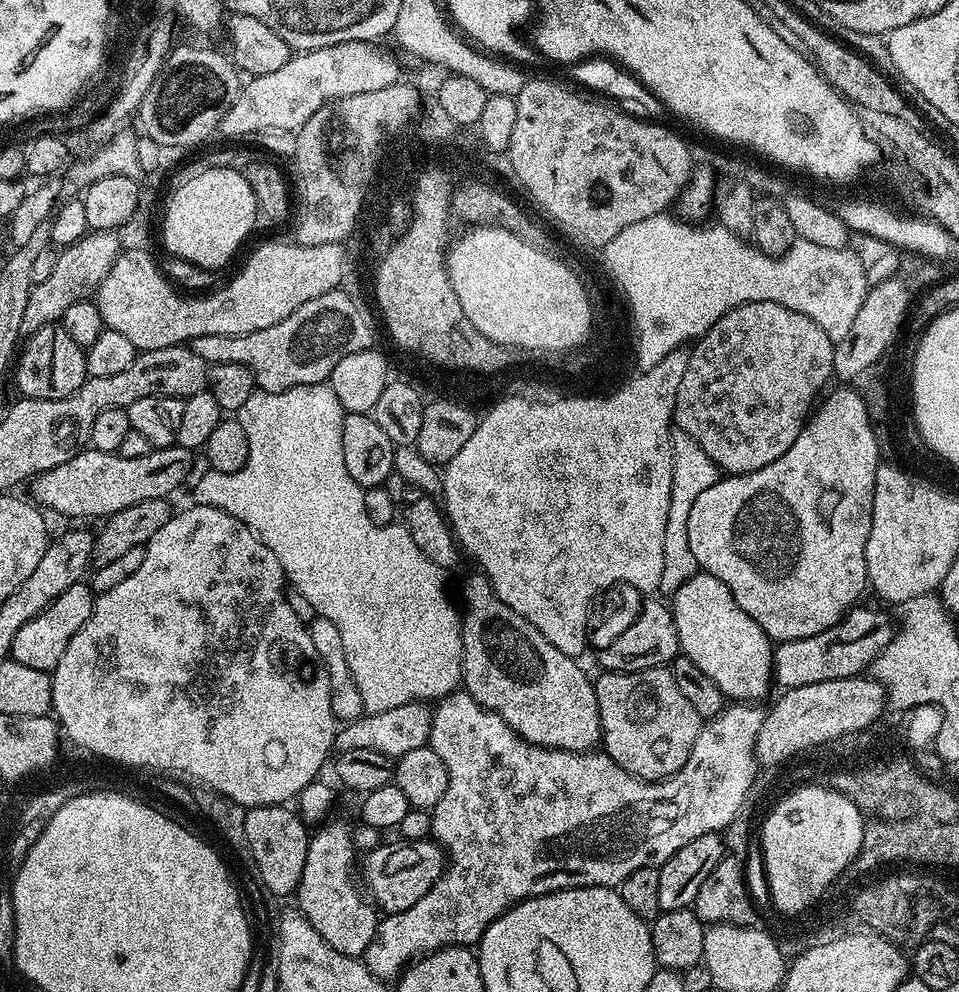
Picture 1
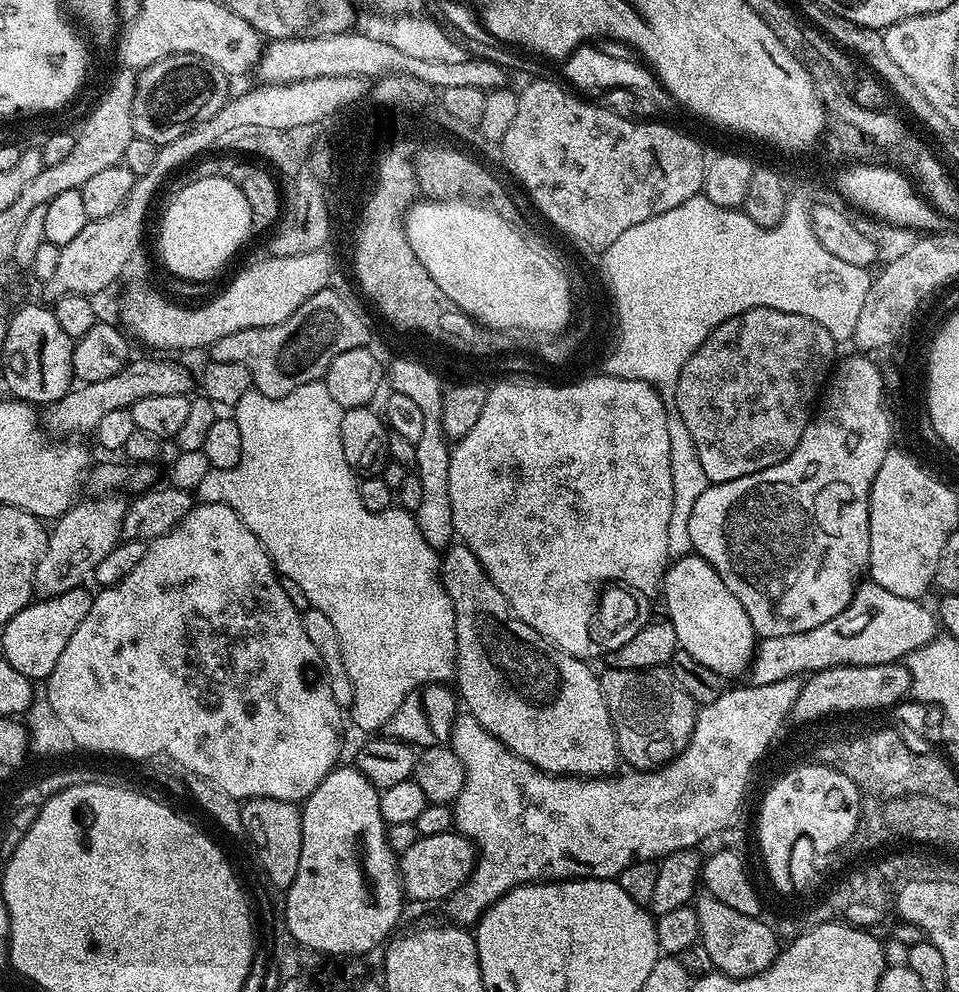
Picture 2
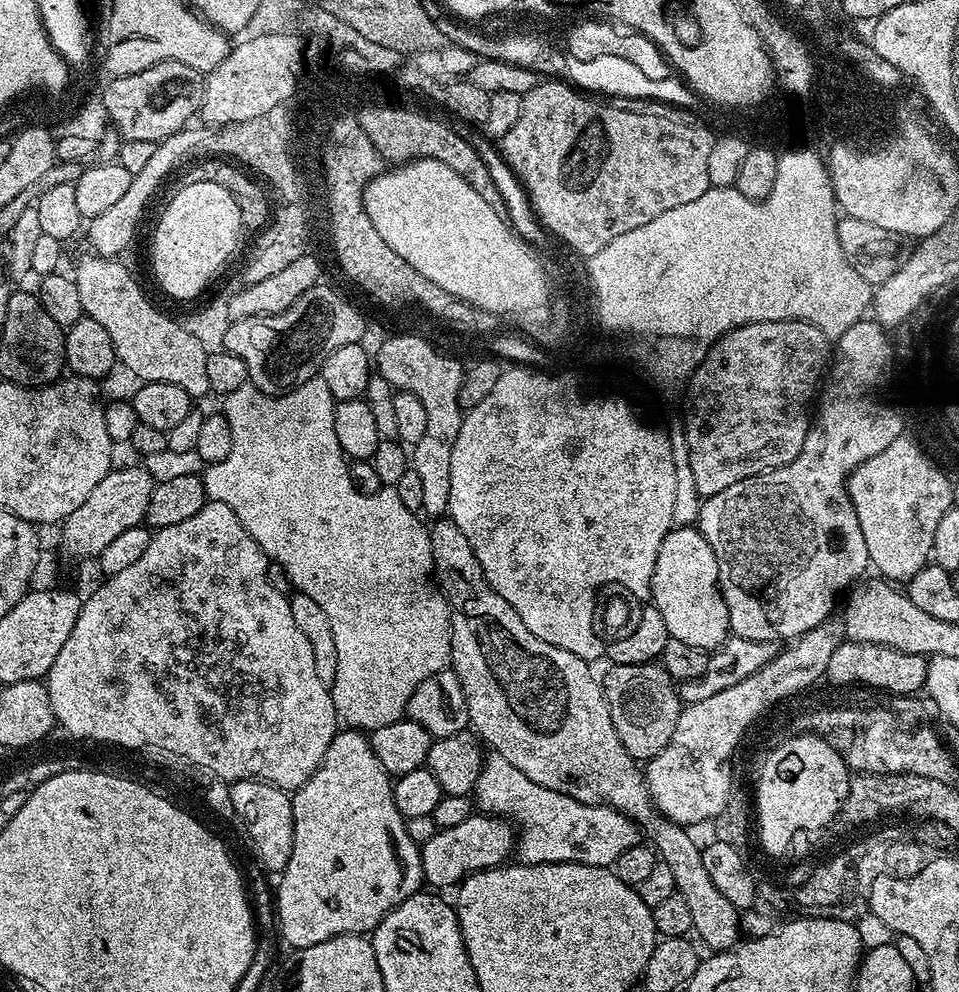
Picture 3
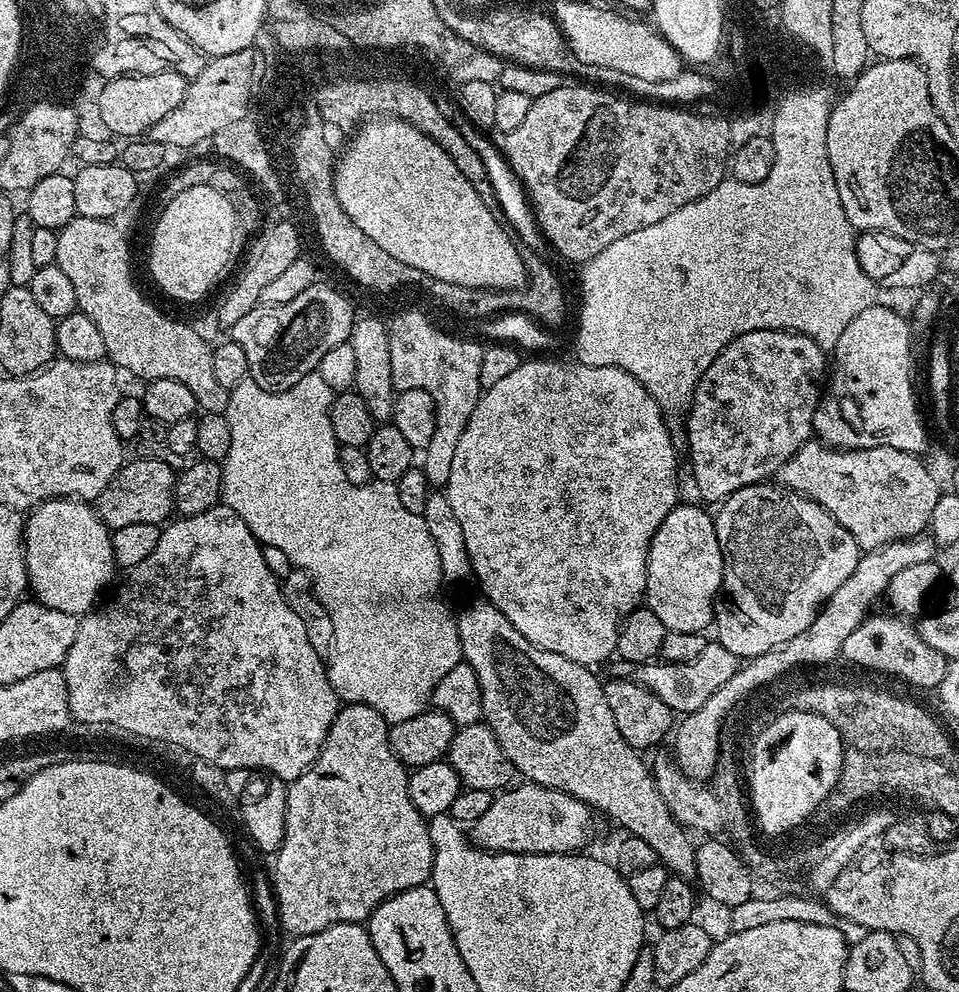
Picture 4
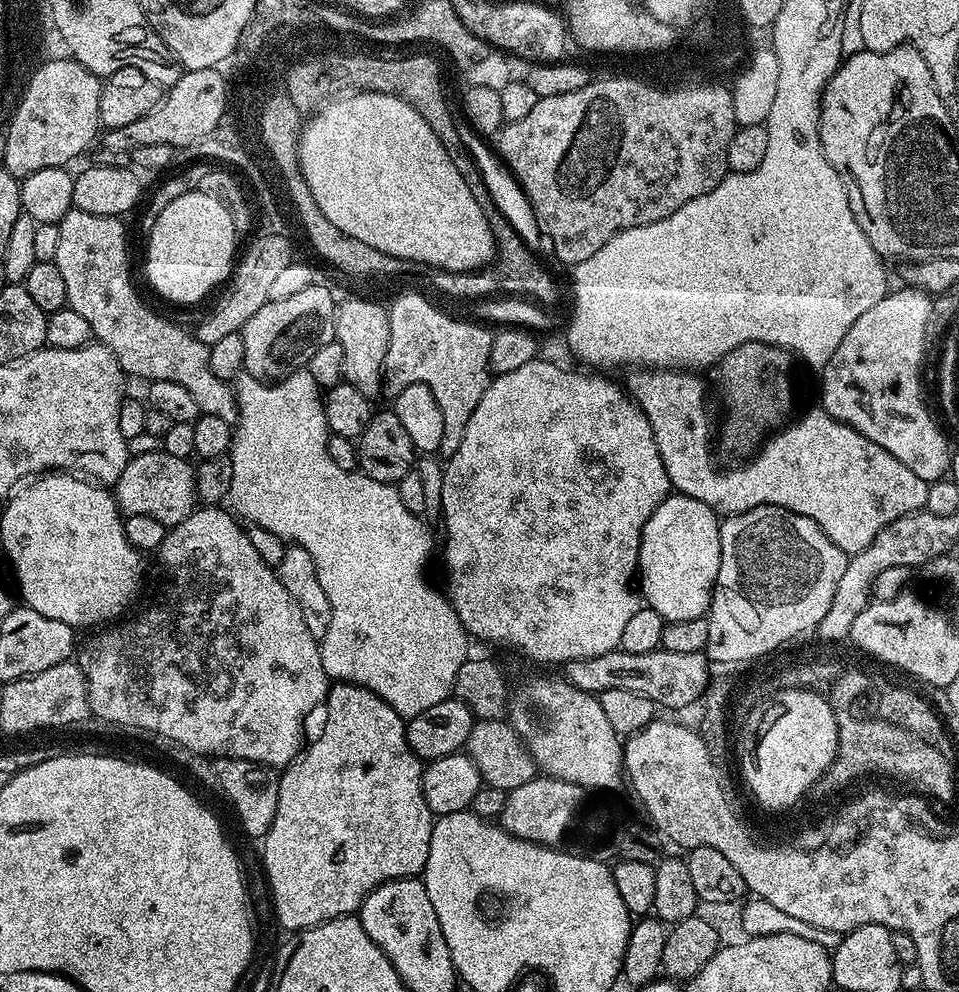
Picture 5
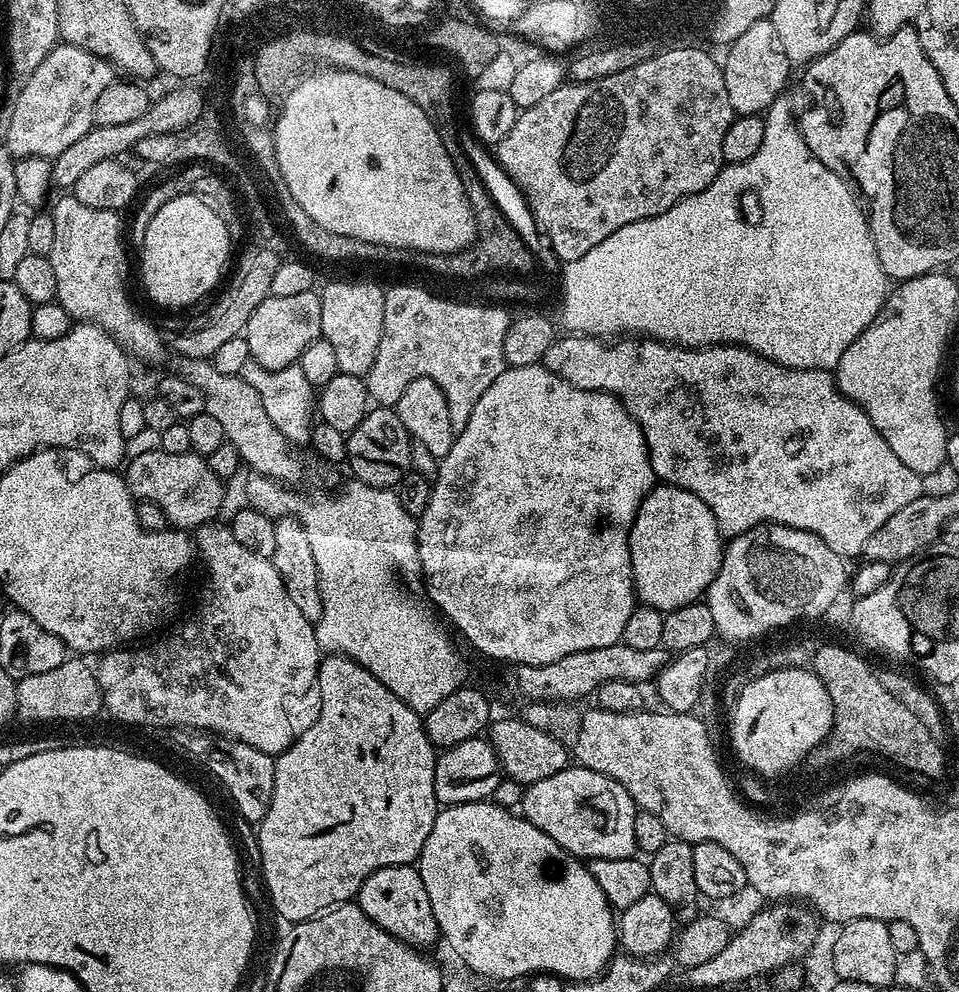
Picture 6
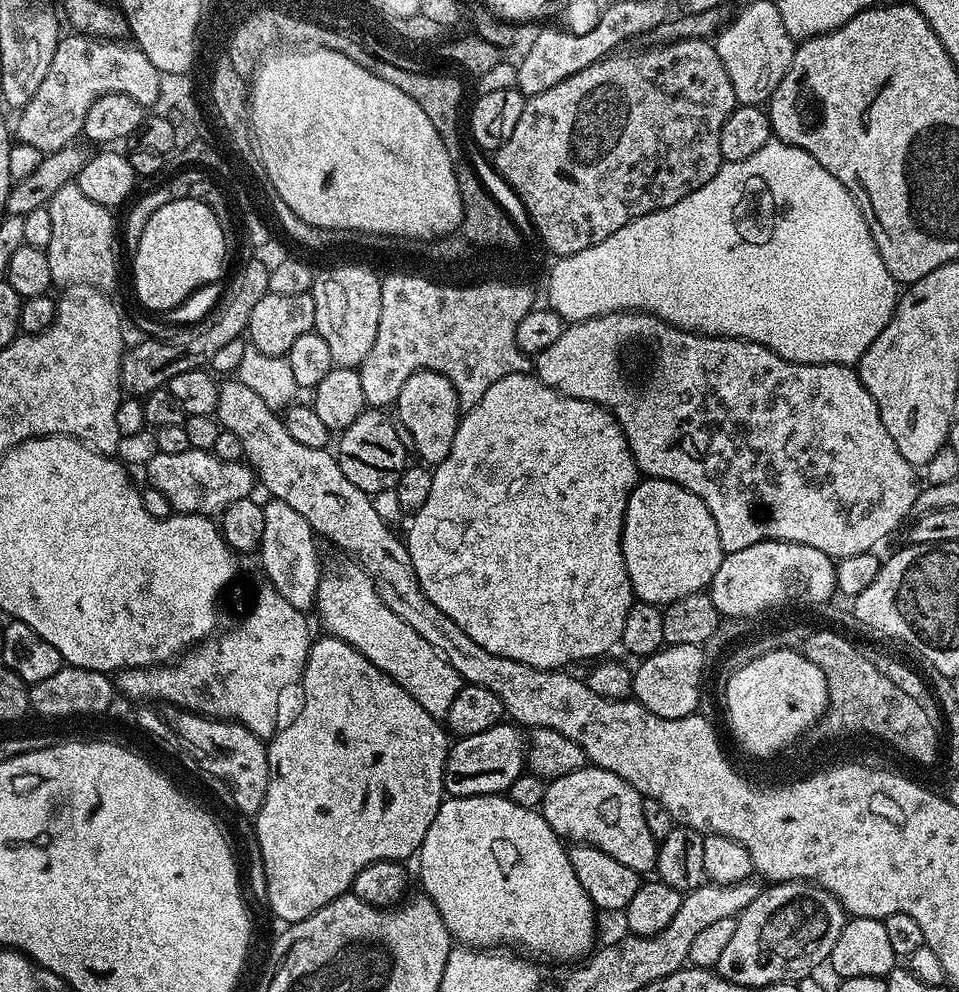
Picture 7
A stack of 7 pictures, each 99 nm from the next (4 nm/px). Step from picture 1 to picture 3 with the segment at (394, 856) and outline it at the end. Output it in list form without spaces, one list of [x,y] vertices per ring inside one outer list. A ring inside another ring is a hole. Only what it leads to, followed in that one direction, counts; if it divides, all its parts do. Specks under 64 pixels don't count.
[[[473,814],[459,826],[441,828],[423,841],[420,857],[424,879],[436,890],[455,889],[470,874],[484,868],[501,867],[513,855],[517,839],[517,829],[504,817]]]

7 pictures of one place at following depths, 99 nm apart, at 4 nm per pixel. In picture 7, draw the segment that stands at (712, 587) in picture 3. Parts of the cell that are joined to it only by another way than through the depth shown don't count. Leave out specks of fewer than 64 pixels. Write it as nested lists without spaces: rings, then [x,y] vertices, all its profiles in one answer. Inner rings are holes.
[[[651,478],[641,479],[628,498],[622,554],[635,599],[657,606],[705,591],[726,555],[706,502],[674,482]]]

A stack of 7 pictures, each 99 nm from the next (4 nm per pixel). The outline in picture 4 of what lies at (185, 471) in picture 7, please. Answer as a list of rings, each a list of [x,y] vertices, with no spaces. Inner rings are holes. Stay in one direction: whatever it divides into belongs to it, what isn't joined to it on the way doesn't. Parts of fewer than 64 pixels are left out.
[[[129,459],[118,475],[102,490],[98,501],[100,521],[109,530],[122,526],[134,526],[137,522],[163,525],[173,515],[172,491],[176,485],[177,473],[164,460]]]

